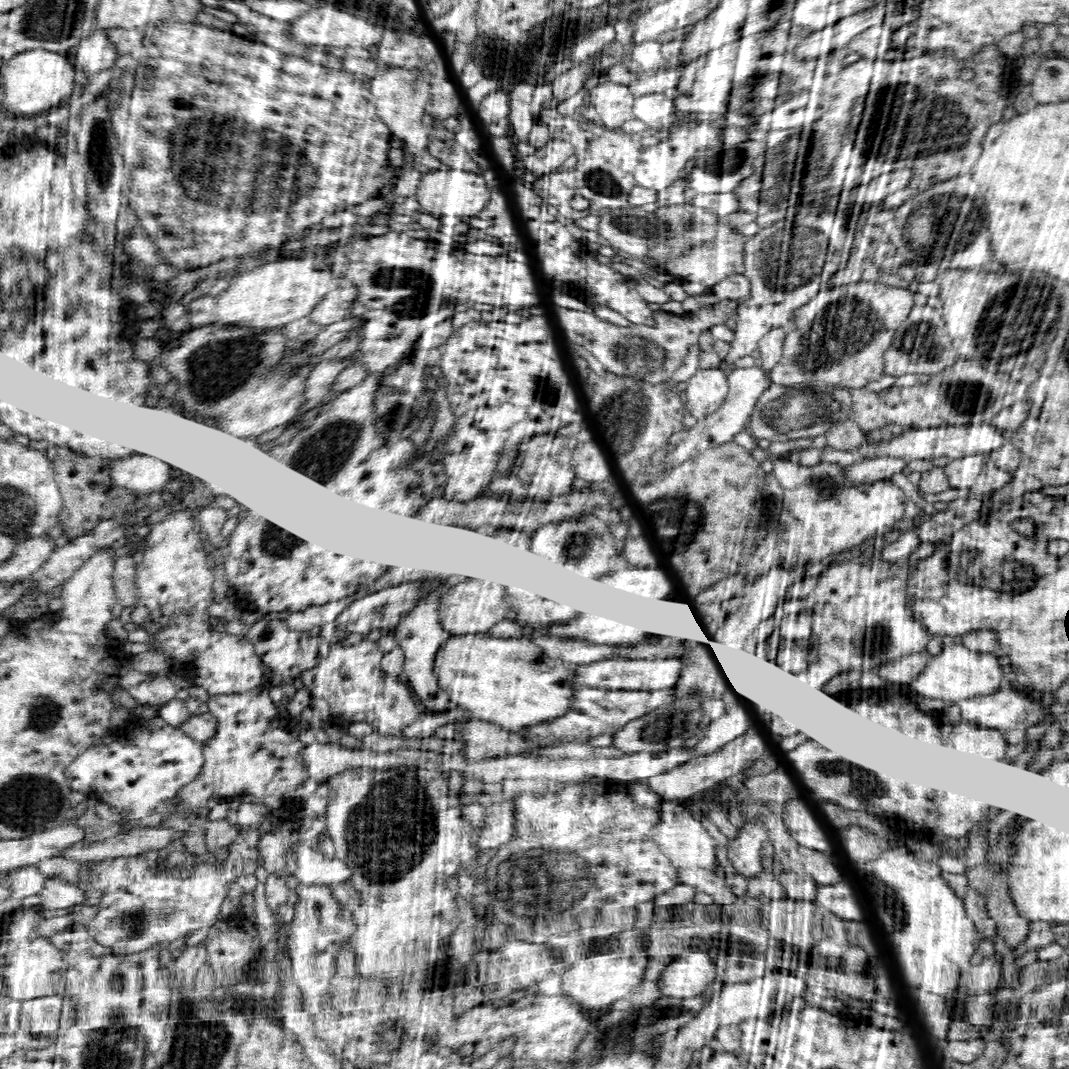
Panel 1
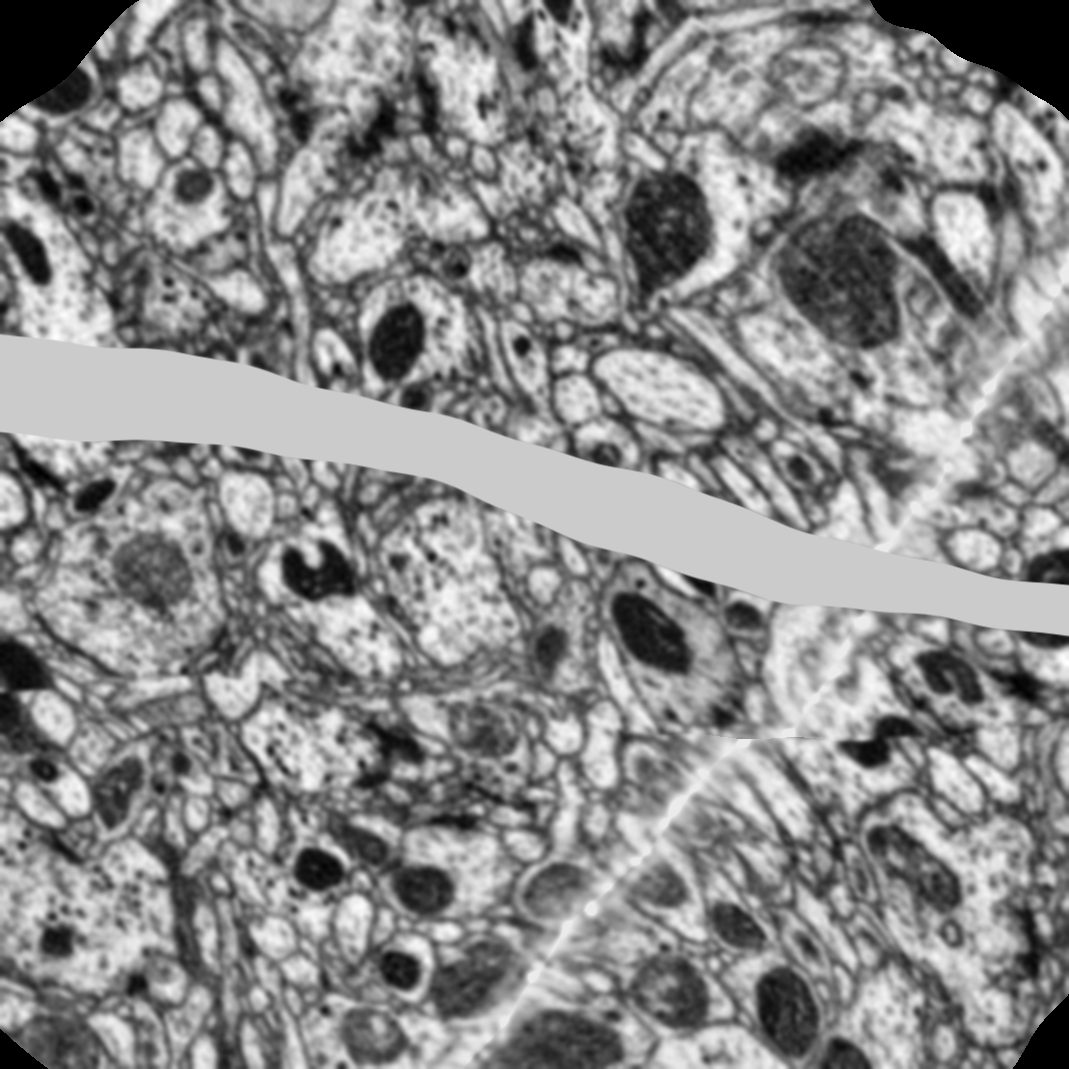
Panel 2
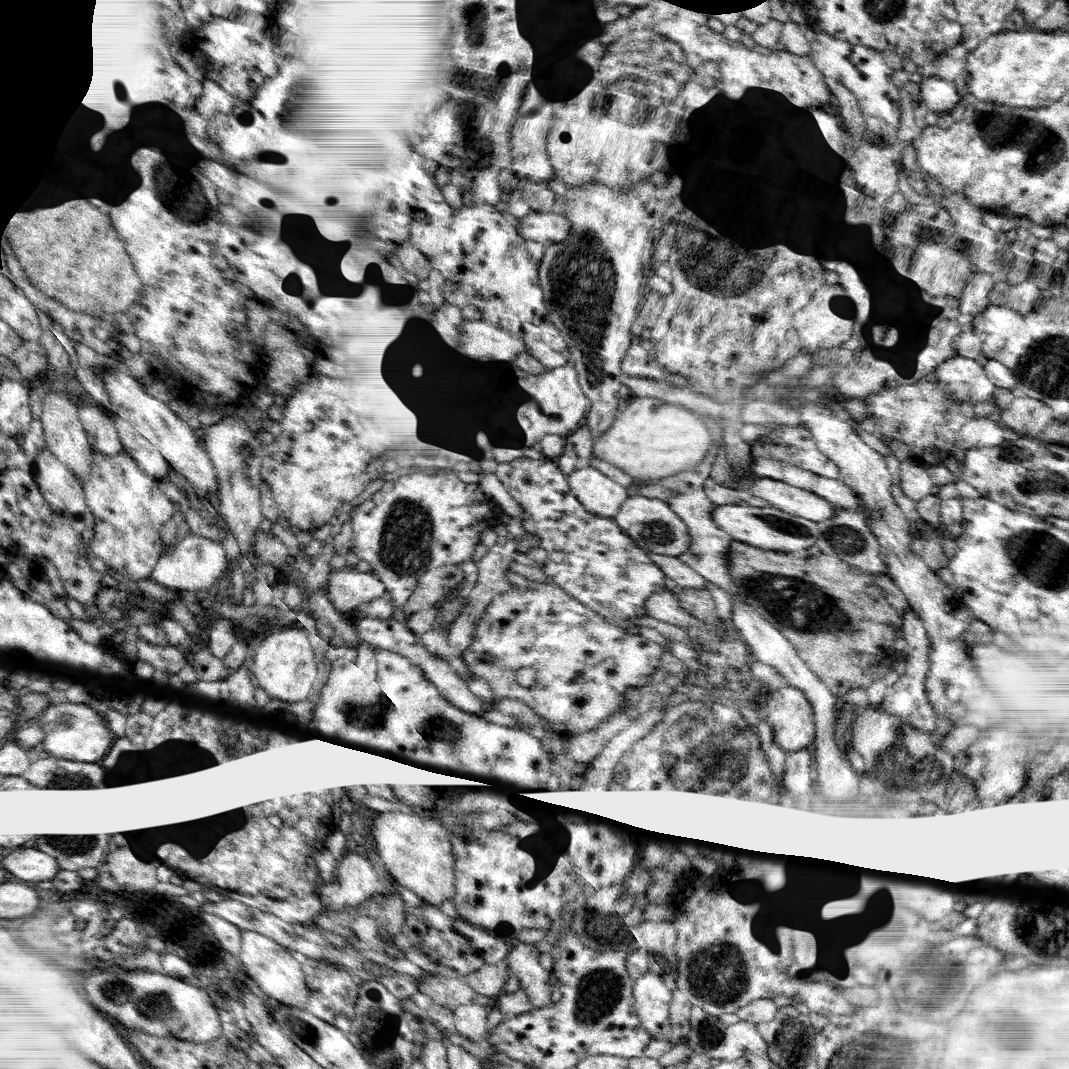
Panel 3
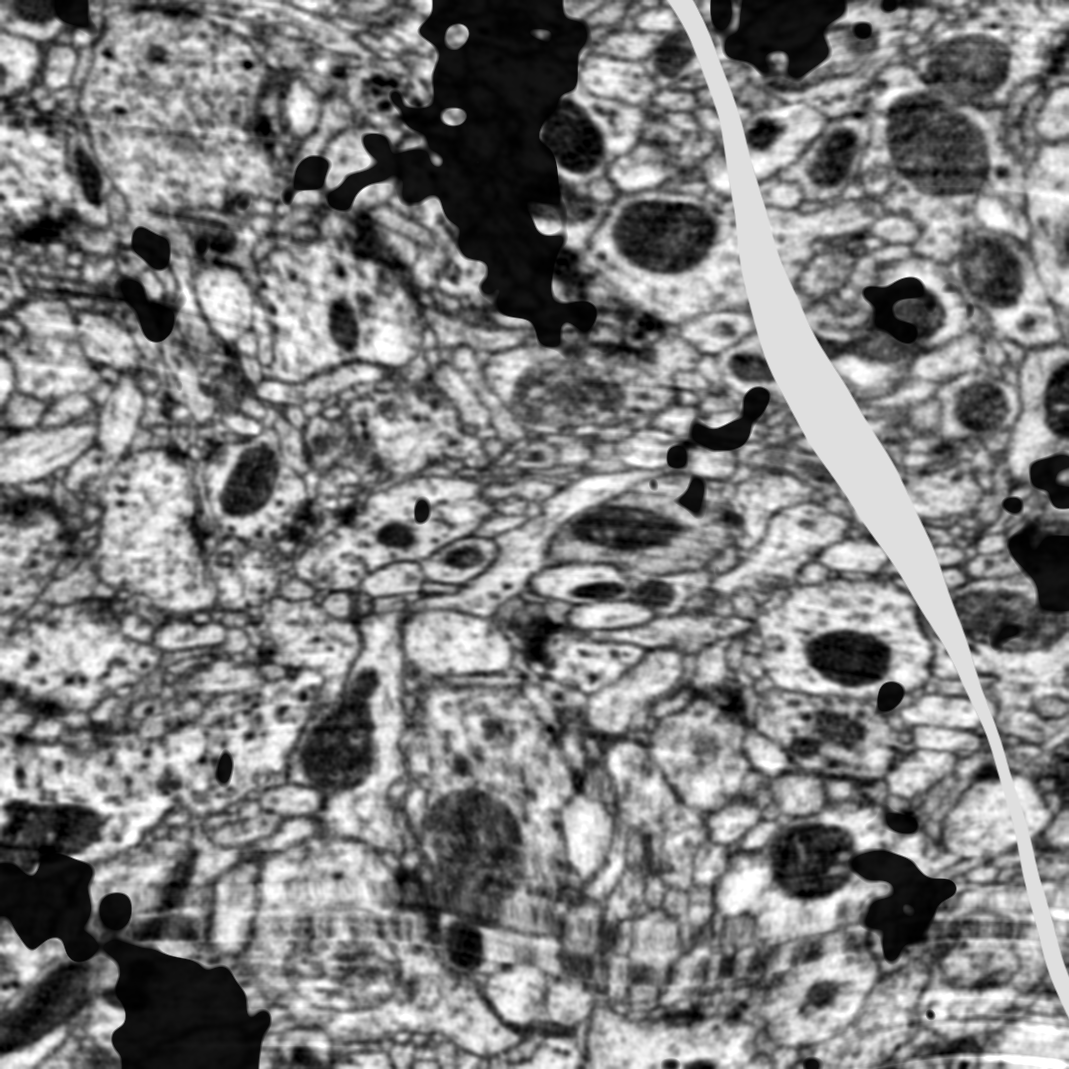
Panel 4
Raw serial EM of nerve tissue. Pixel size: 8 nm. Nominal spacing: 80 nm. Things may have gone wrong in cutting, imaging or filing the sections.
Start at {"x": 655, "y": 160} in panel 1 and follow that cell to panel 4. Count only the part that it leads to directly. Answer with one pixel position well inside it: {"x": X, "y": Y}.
{"x": 641, "y": 170}

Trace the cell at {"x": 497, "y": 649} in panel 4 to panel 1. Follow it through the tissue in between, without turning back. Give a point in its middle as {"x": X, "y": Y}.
{"x": 509, "y": 685}

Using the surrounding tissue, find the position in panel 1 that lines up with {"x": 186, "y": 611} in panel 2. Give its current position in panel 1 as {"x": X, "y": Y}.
{"x": 323, "y": 171}

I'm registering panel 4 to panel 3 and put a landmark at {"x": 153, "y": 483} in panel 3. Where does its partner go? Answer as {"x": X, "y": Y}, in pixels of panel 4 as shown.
{"x": 70, "y": 395}

